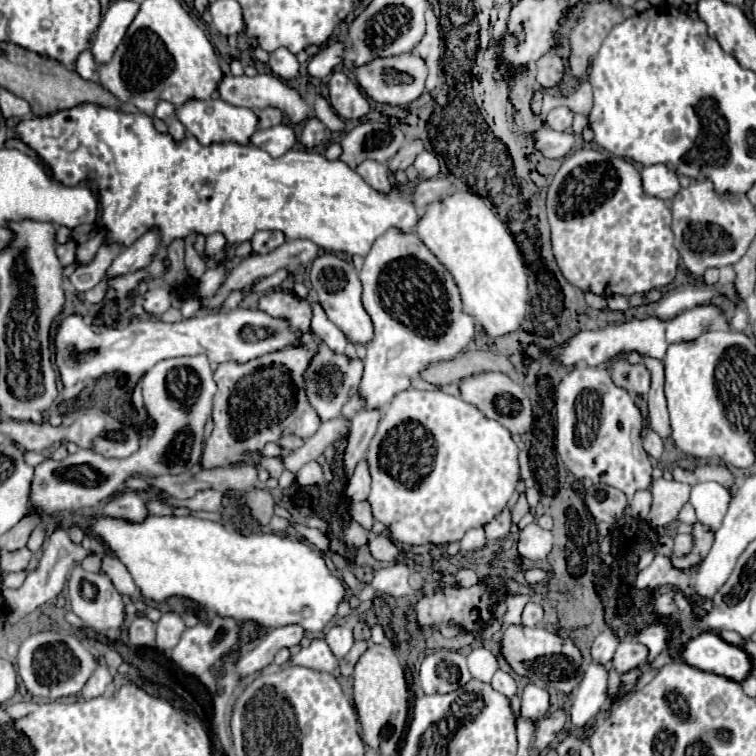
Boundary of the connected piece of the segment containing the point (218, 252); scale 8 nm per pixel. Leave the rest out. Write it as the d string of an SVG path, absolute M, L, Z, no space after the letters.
M213 233L207 237L207 243L205 243L205 255L209 257L227 257L227 251L223 249L225 245L225 237L221 233Z

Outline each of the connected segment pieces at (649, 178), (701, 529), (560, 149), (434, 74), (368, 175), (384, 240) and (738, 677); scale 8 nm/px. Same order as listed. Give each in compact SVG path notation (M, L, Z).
M649 165L641 169L643 189L645 193L659 197L659 199L671 199L681 189L677 175L667 169L667 165Z
M697 523L693 535L695 535L695 549L687 557L671 557L671 561L673 561L675 567L693 567L693 565L699 565L699 561L707 555L709 547L713 543L711 529L707 529L705 525Z
M549 127L539 131L539 139L535 143L535 147L551 159L563 159L569 151L573 151L575 145L575 137L571 133L557 133Z
M428 9L425 14L426 30L423 39L419 41L419 45L415 47L415 53L425 61L427 69L429 69L429 75L427 75L427 83L425 83L425 89L431 91L435 89L435 85L439 83L439 62L441 61L442 50L442 38L441 27L439 19L435 17L432 9Z
M365 161L357 167L357 173L379 193L391 191L391 181L389 181L389 173L387 173L385 165L381 165L377 161Z
M385 231L367 253L359 277L363 283L363 307L371 315L375 327L375 337L367 345L359 393L365 397L367 409L381 409L393 401L395 393L411 387L411 375L423 373L423 369L427 369L427 365L435 365L435 361L451 361L451 357L463 353L475 335L475 319L469 313L463 313L459 287L455 285L451 273L447 273L447 267L423 245L423 241L419 241L413 231Z
M713 631L689 639L683 649L683 661L697 669L725 675L737 683L745 681L753 669L751 655L743 647L727 643Z

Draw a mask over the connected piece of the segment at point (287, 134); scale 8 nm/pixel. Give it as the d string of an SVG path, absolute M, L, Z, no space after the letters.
M281 123L271 129L259 129L251 137L251 143L257 145L259 149L267 151L271 157L281 157L283 153L293 149L293 145L297 143L297 137L295 137L295 131L291 125Z

